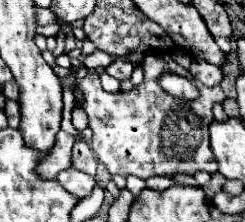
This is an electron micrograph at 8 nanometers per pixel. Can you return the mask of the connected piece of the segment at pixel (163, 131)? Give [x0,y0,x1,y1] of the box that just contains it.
[75,54,225,180]

